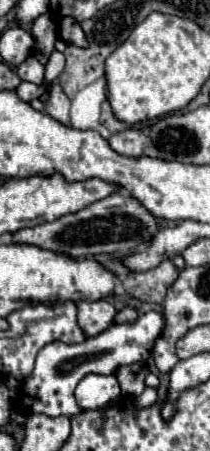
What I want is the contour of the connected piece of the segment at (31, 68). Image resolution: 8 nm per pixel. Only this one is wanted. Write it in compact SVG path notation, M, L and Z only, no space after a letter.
M32 55L28 57L20 67L18 67L18 77L22 81L32 81L32 83L42 83L44 81L44 65Z

